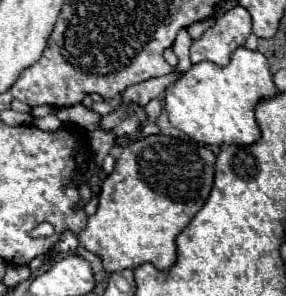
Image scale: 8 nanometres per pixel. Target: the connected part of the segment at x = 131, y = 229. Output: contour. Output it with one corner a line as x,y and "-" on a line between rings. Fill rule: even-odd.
147,136
137,142
129,142
121,148
121,156
117,158
113,174
109,174
101,186
99,208
89,218
87,228
79,232
79,244
101,258
103,268
107,272
119,272
125,268
137,268
143,262
151,262
159,270
169,270
177,262
175,238
189,224
189,220
201,210
205,204
211,184
213,184
213,166
215,154
195,144
191,138
181,140
173,136
-
169,140
177,140
177,146
171,146

